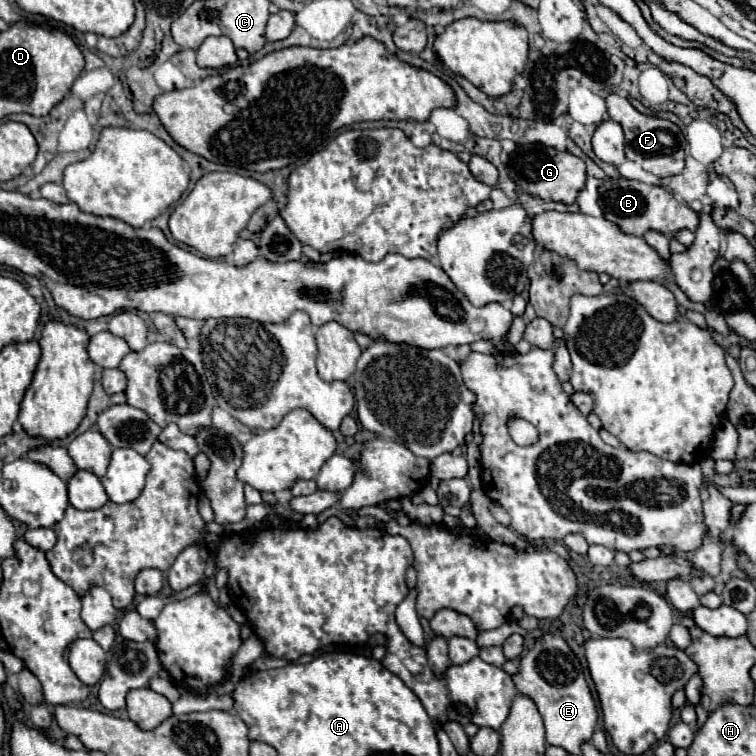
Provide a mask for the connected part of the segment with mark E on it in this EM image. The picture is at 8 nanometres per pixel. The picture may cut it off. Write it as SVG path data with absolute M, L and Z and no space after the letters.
M543 635L535 647L521 659L519 673L513 675L515 687L521 695L535 701L547 731L547 745L563 747L571 755L581 755L581 743L591 741L597 725L597 709L589 685L583 677L581 663L569 645L557 635Z

